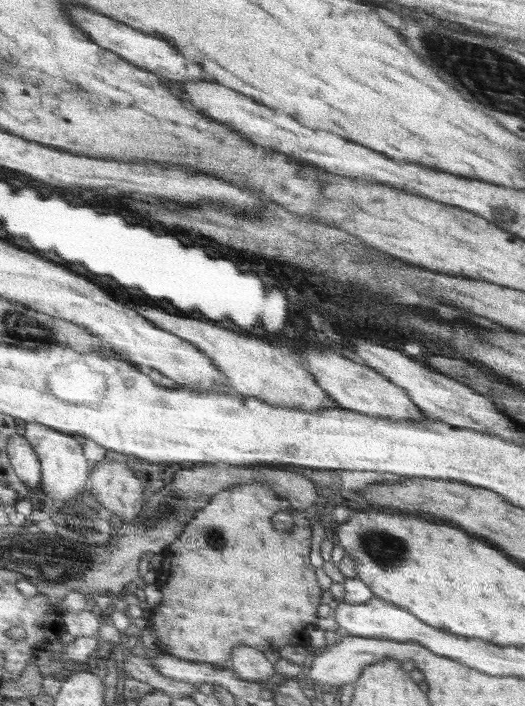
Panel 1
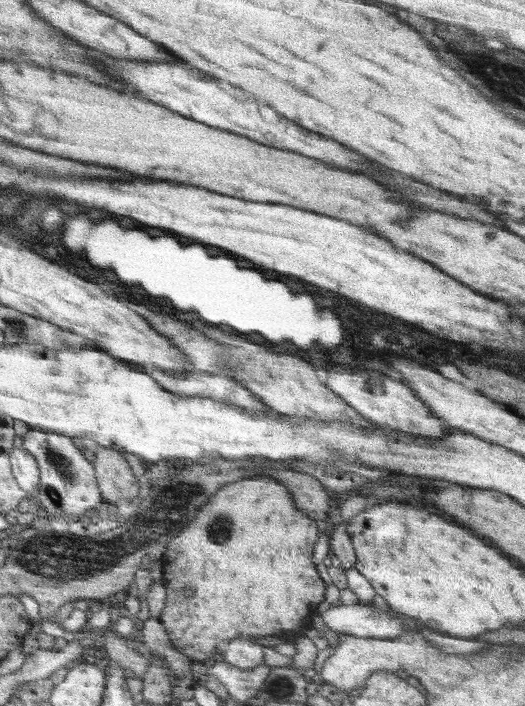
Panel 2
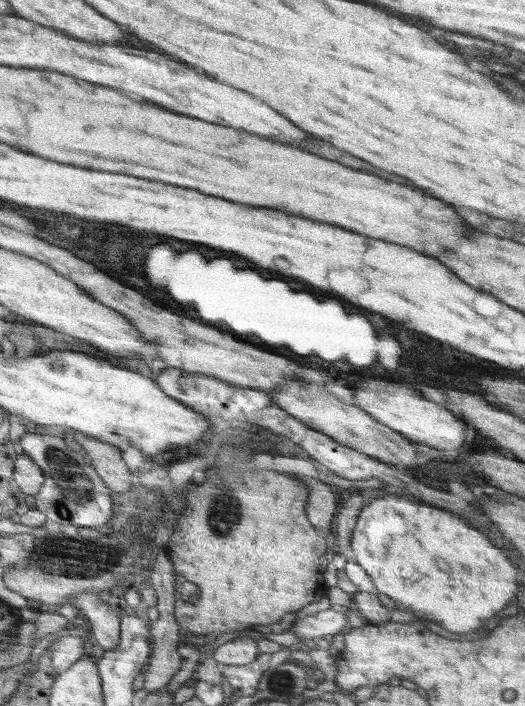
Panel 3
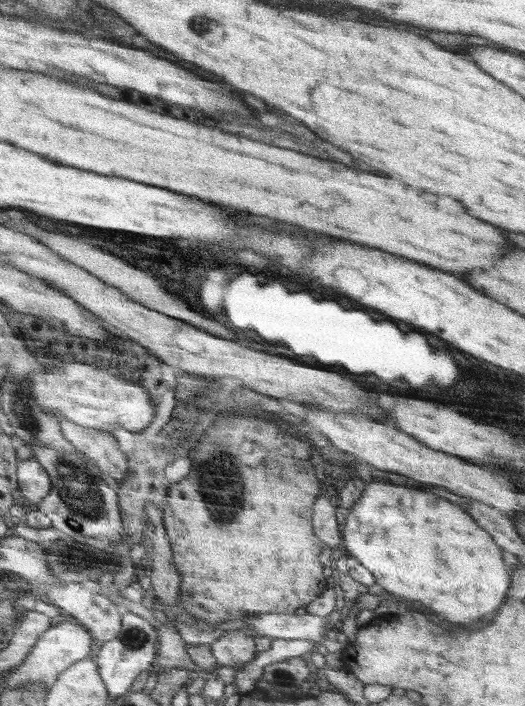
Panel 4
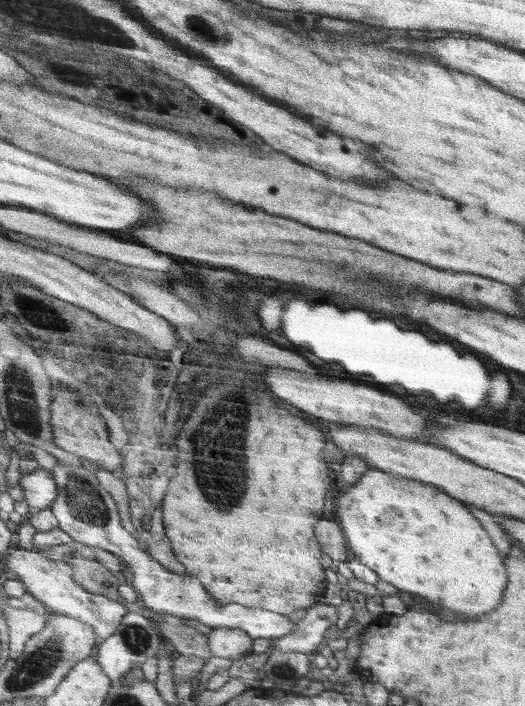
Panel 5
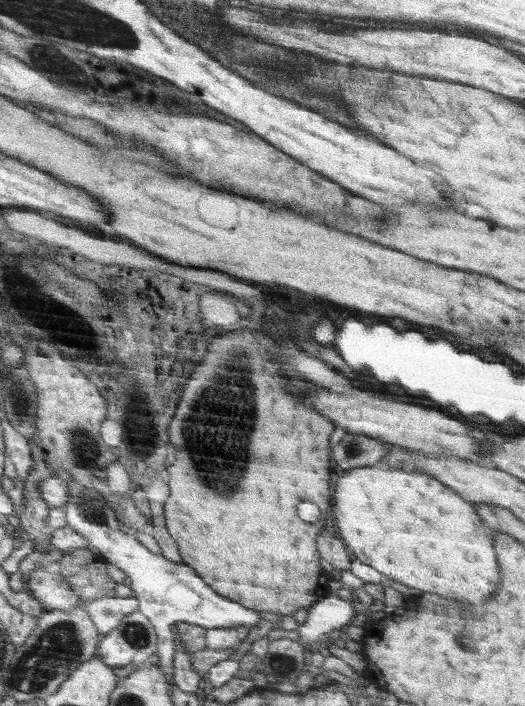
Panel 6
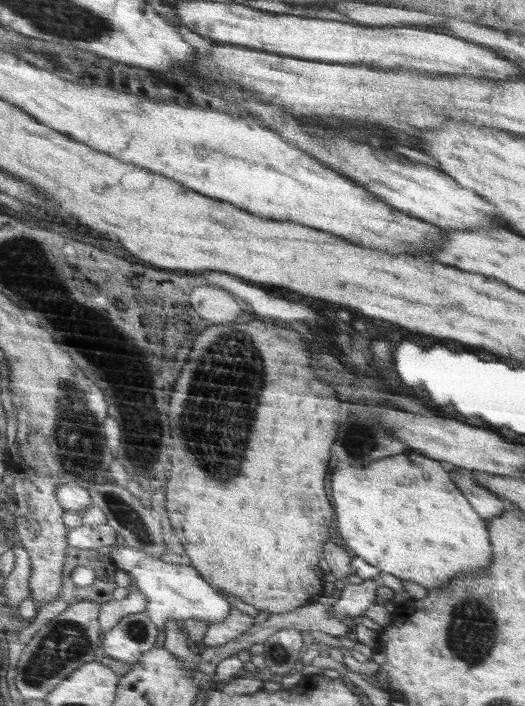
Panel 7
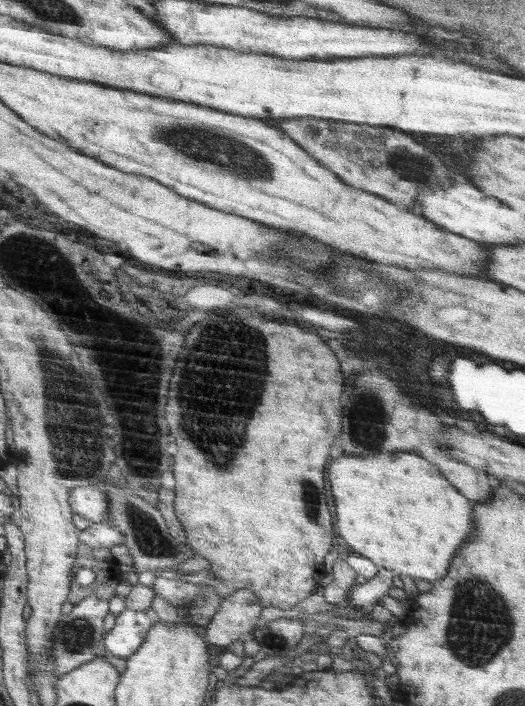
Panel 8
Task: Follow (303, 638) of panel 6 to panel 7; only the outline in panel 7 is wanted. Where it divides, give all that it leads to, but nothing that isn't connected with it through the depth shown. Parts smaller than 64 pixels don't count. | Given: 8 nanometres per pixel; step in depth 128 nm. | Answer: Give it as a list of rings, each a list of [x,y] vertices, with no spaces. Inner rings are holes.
[[[380,577],[363,581],[361,584],[342,584],[338,589],[336,603],[333,606],[327,606],[329,613],[341,621],[345,621],[348,616],[362,615],[375,603],[376,590],[381,584]]]

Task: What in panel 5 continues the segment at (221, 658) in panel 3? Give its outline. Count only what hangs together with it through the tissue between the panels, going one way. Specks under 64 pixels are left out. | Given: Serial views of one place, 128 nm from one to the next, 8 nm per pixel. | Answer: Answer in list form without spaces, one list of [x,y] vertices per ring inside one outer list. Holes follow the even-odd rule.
[[[214,628],[209,635],[213,654],[220,658],[238,660],[250,654],[254,638],[238,628]]]

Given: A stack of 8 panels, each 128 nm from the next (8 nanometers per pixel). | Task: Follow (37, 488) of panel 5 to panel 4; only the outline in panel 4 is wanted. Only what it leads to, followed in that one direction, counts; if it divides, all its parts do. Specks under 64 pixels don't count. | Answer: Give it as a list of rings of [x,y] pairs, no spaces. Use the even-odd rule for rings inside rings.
[[[29,458],[19,464],[20,490],[25,504],[29,508],[36,508],[52,492],[52,477],[44,465],[36,458]]]

